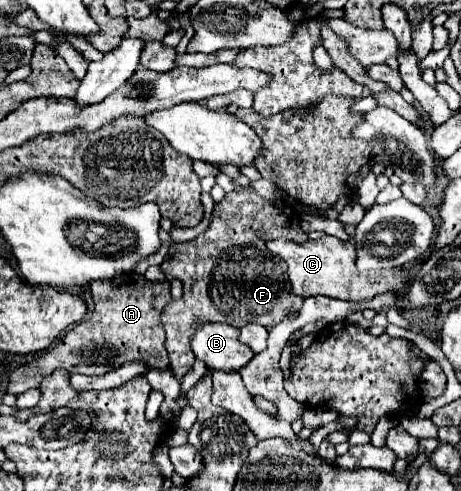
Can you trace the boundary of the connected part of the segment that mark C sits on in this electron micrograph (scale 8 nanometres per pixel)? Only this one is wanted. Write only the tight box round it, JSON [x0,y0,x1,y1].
[257,233,409,301]

